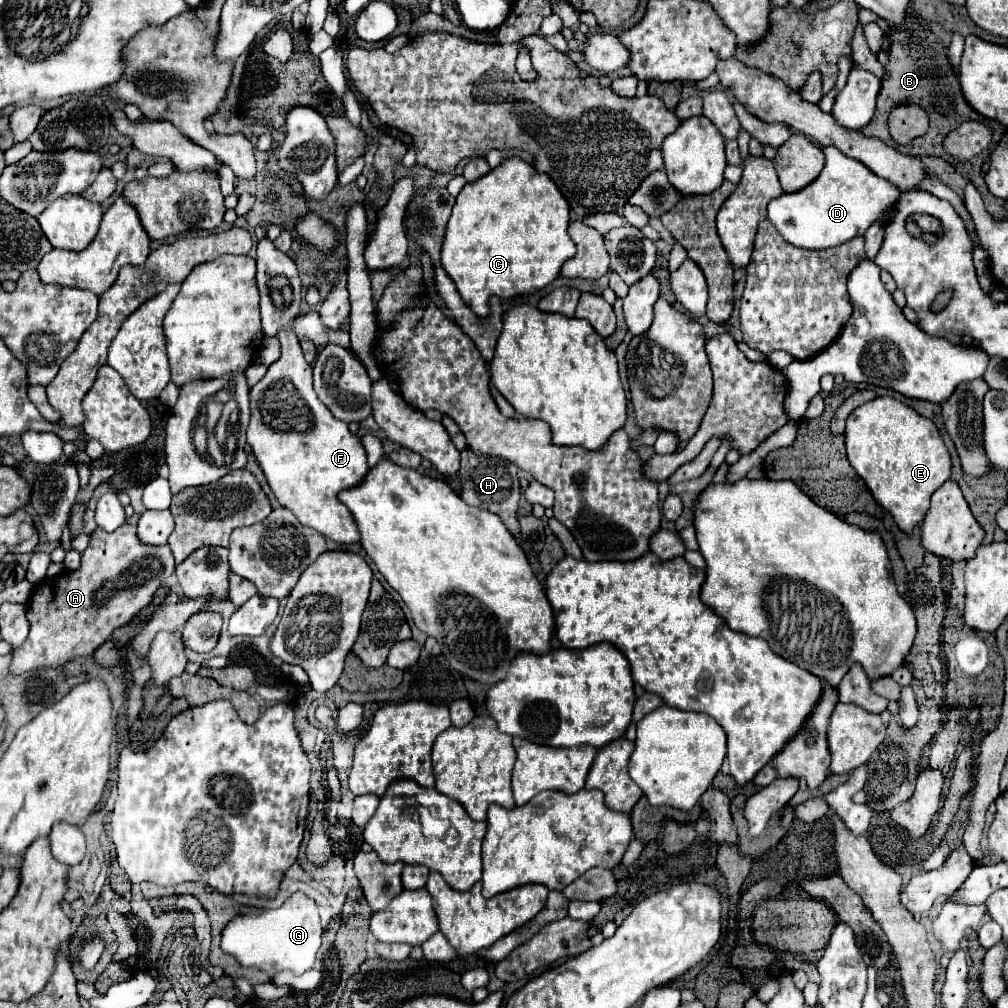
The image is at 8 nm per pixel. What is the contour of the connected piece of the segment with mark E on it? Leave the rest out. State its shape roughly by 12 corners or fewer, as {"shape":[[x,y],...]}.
{"shape":[[893,397],[847,417],[851,467],[905,533],[951,475],[935,423]]}

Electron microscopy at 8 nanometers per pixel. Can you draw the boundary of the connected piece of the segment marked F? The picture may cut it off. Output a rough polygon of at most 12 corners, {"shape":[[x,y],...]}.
{"shape":[[293,323],[251,389],[247,441],[277,501],[341,545],[369,473],[313,391]]}

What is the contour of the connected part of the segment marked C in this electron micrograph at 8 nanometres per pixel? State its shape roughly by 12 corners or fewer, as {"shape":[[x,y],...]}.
{"shape":[[513,157],[457,195],[441,267],[489,299],[575,255],[555,183]]}

